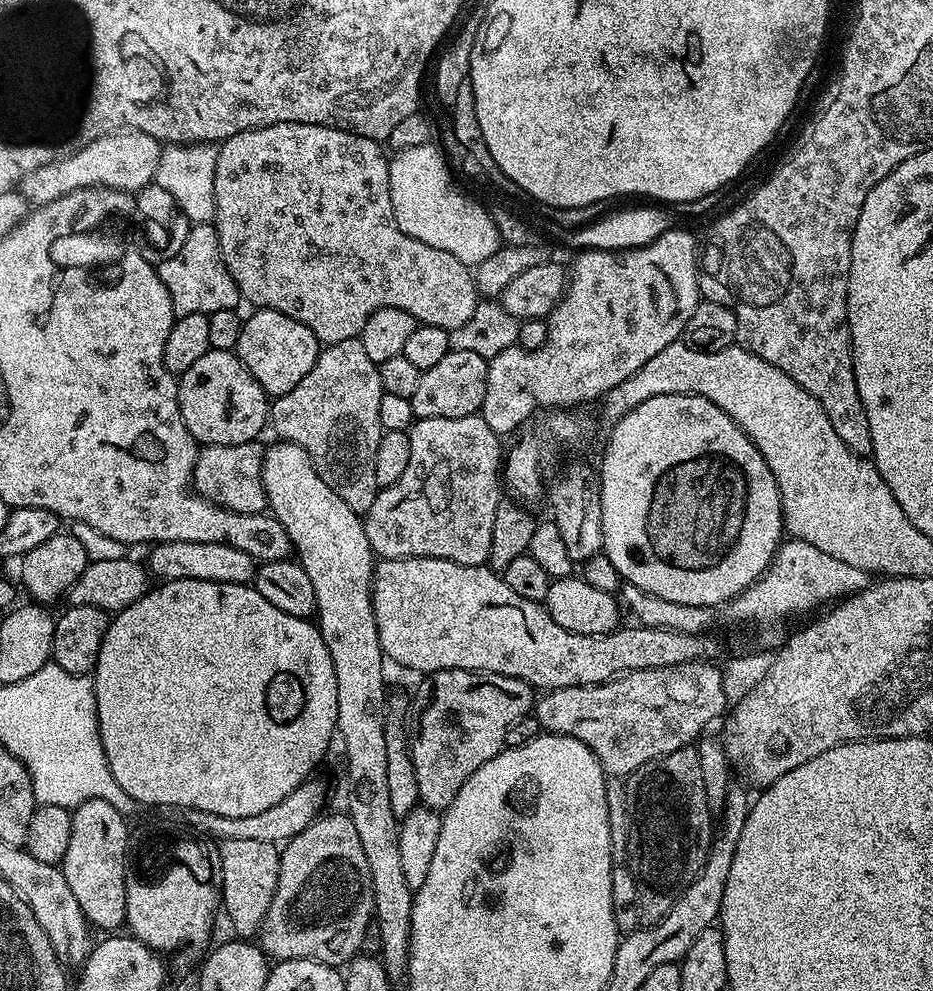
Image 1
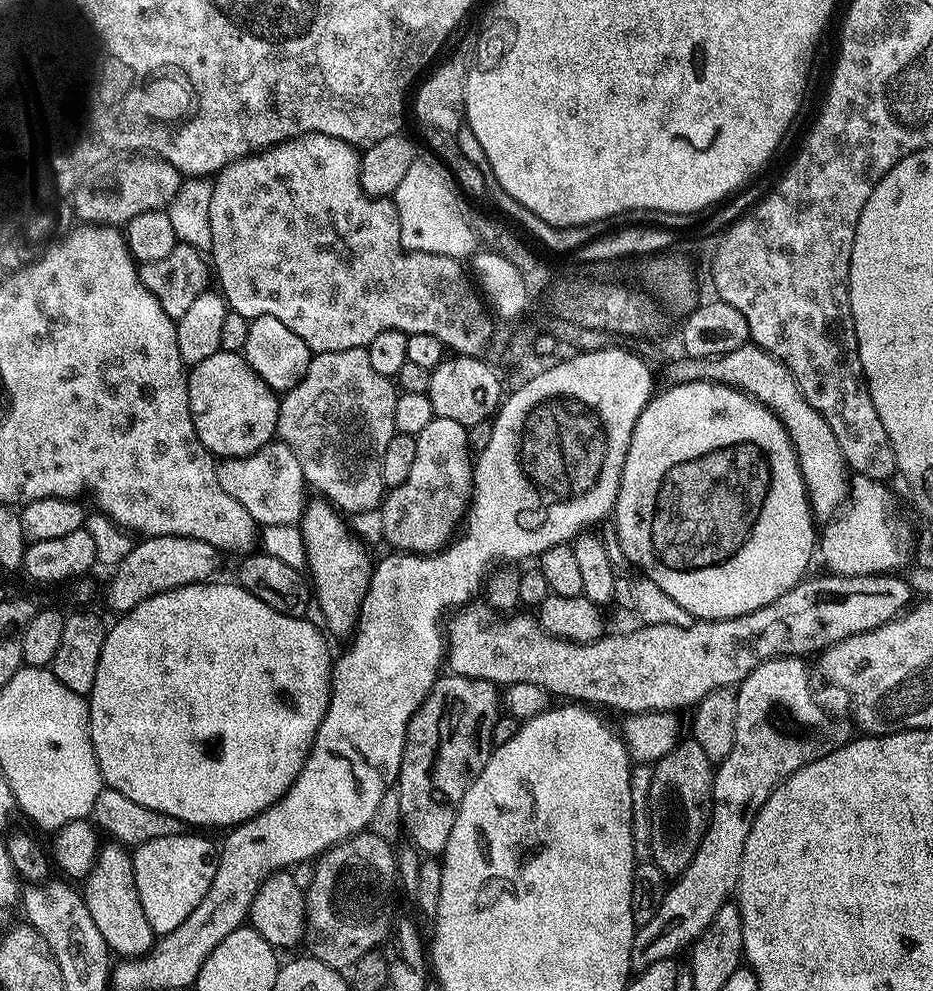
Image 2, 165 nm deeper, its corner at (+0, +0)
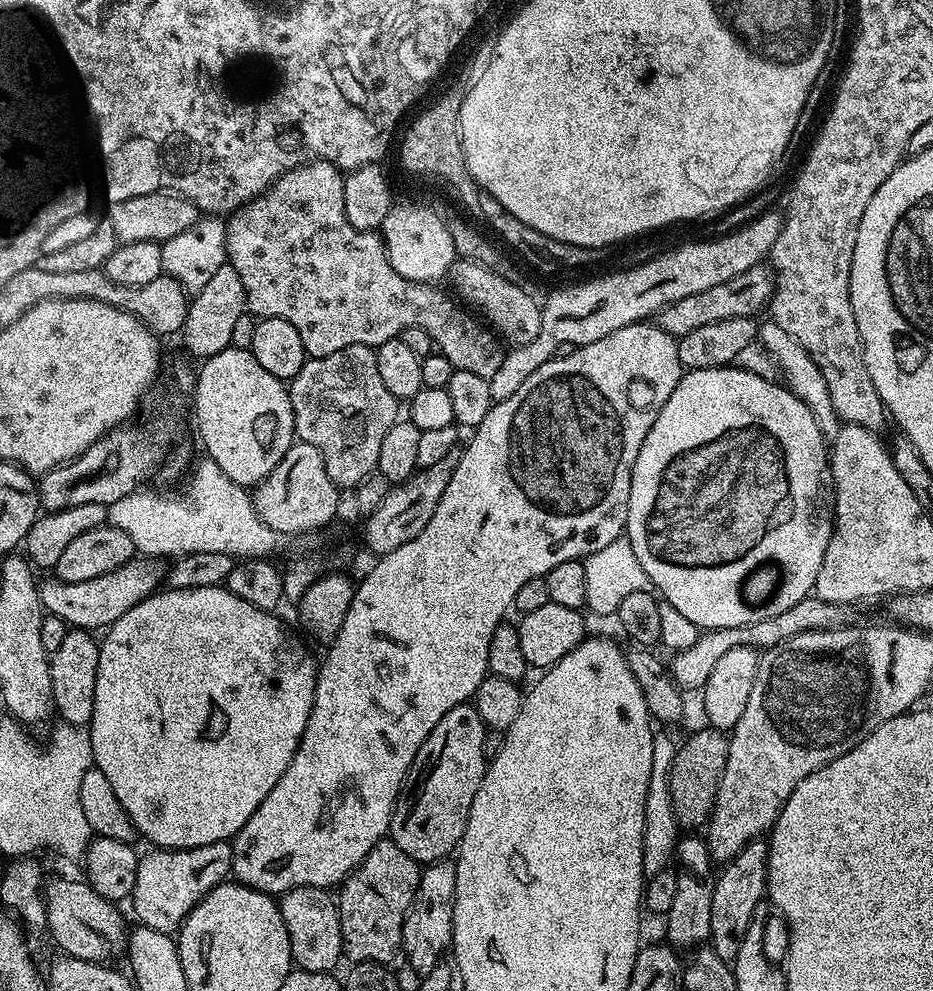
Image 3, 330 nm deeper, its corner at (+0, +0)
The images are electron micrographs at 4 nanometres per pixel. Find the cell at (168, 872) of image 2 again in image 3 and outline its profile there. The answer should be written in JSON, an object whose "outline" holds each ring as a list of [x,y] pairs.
{"outline":[[[229,841],[210,842],[210,846],[193,848],[156,848],[143,853],[138,862],[138,882],[130,897],[141,925],[169,934],[180,931],[180,925],[194,906],[212,888],[225,883],[232,870],[232,845]]]}

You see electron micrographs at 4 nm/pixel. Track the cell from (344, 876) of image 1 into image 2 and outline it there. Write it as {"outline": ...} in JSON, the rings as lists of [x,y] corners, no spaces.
{"outline":[[[365,830],[358,833],[357,836],[351,836],[348,840],[343,840],[341,844],[336,844],[328,849],[323,856],[315,861],[316,873],[312,876],[312,881],[306,884],[306,944],[312,947],[311,955],[317,960],[321,960],[326,966],[337,970],[348,970],[362,954],[377,951],[391,937],[394,931],[394,925],[397,923],[396,917],[396,894],[398,898],[398,889],[401,887],[399,866],[397,864],[397,849],[391,848],[378,833],[373,830]]]}

